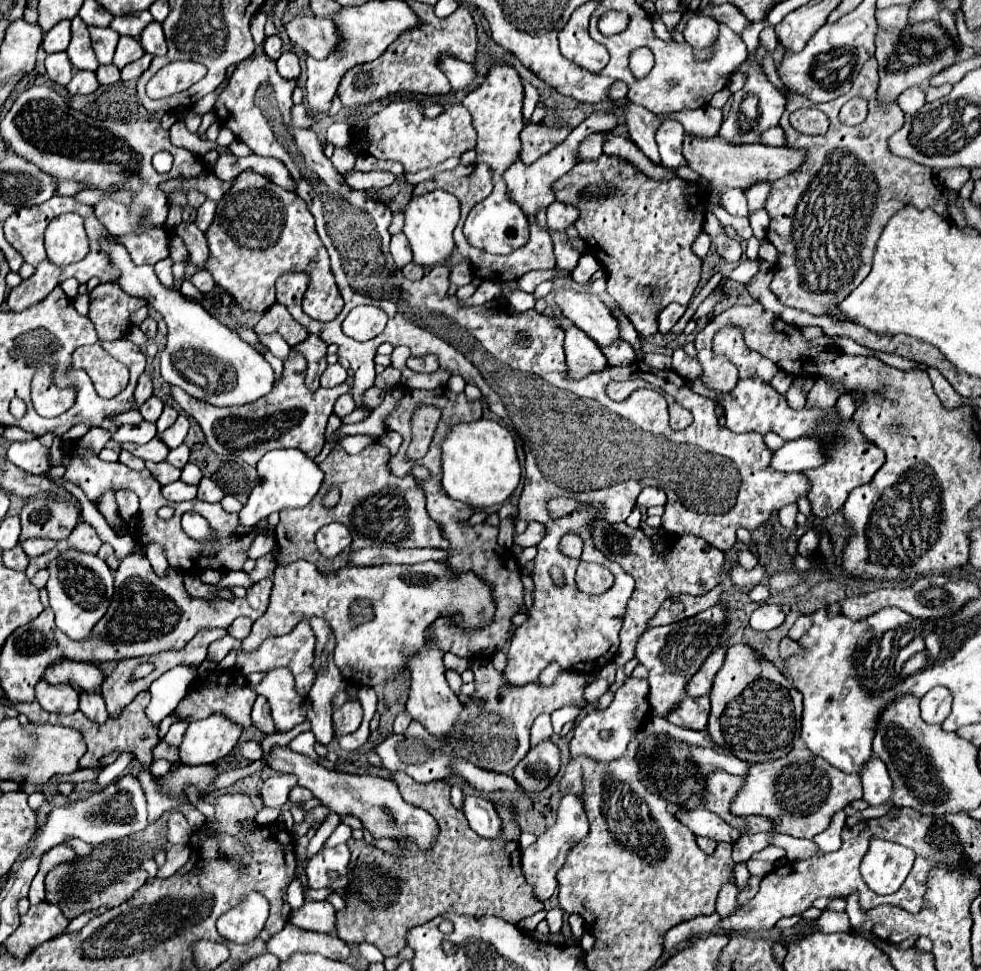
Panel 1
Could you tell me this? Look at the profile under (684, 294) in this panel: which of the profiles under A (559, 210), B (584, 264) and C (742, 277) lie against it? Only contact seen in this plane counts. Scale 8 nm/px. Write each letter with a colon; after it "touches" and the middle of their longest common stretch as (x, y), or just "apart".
A: touches (573, 206)
B: touches (596, 258)
C: apart

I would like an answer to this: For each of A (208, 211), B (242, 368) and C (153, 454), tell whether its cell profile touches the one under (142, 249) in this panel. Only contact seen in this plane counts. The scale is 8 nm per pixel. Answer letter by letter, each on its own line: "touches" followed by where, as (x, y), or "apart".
A: apart
B: touches (131, 255)
C: apart

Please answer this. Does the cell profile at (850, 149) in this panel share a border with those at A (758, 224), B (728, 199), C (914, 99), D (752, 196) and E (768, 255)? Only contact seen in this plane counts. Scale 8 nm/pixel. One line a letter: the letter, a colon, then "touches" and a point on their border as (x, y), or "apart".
A: touches (768, 223)
B: apart
C: touches (900, 107)
D: touches (768, 196)
E: touches (776, 249)

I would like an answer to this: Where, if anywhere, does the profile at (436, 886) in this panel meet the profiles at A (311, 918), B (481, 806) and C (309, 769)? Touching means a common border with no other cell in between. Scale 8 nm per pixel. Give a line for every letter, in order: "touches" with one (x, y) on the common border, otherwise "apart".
A: touches (335, 923)
B: touches (480, 834)
C: touches (421, 808)

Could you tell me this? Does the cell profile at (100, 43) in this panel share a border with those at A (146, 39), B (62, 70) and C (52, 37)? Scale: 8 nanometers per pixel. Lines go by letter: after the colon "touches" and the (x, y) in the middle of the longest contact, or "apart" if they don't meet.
A: apart
B: apart
C: apart

